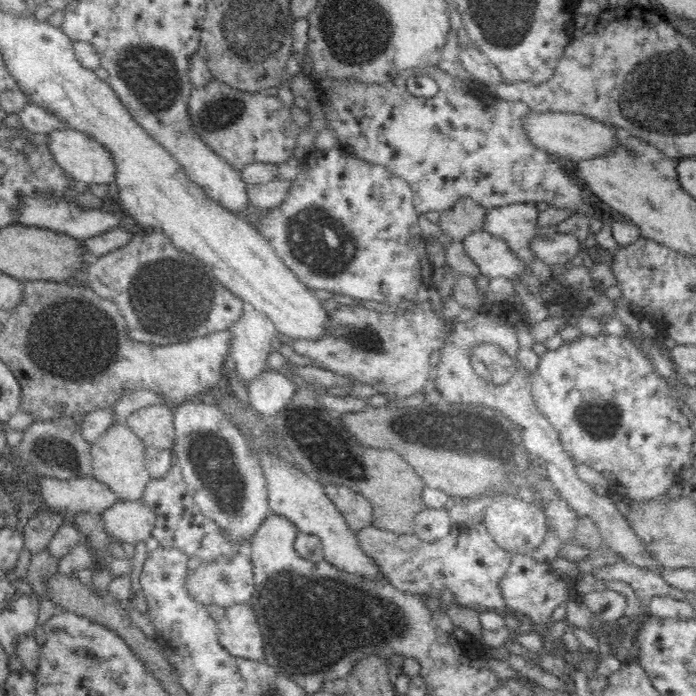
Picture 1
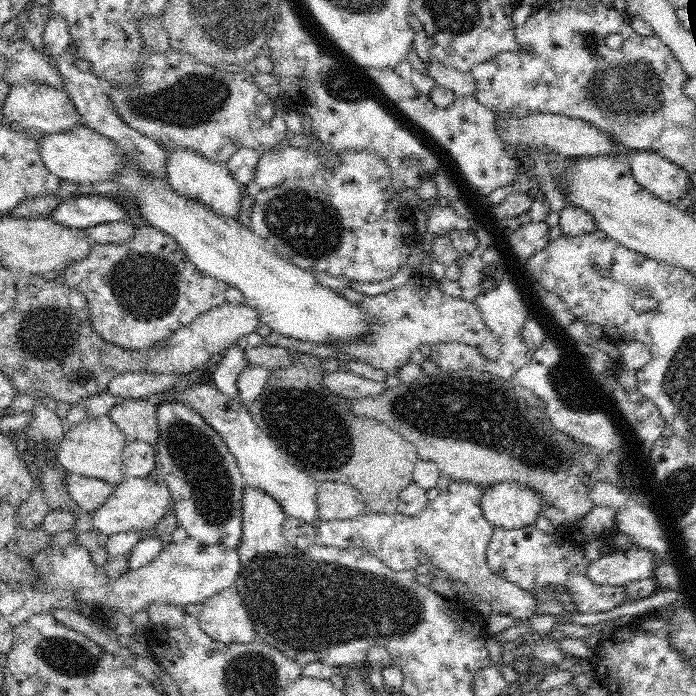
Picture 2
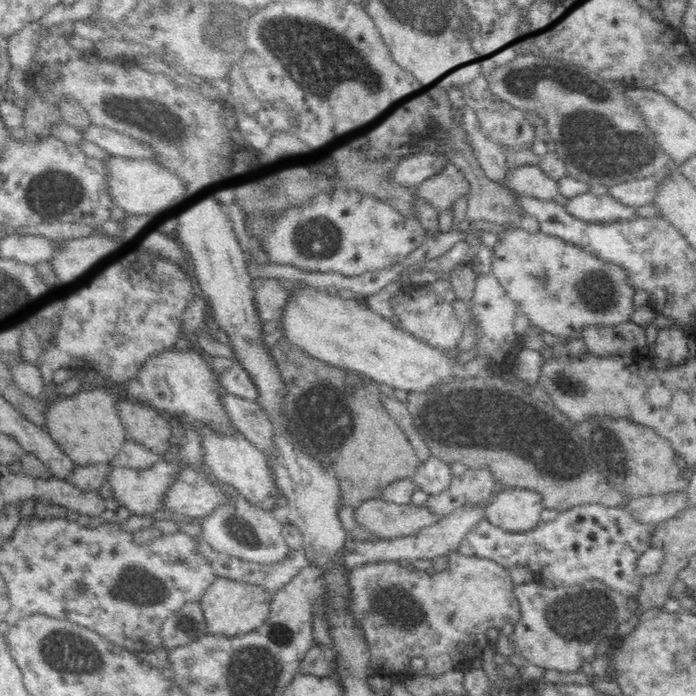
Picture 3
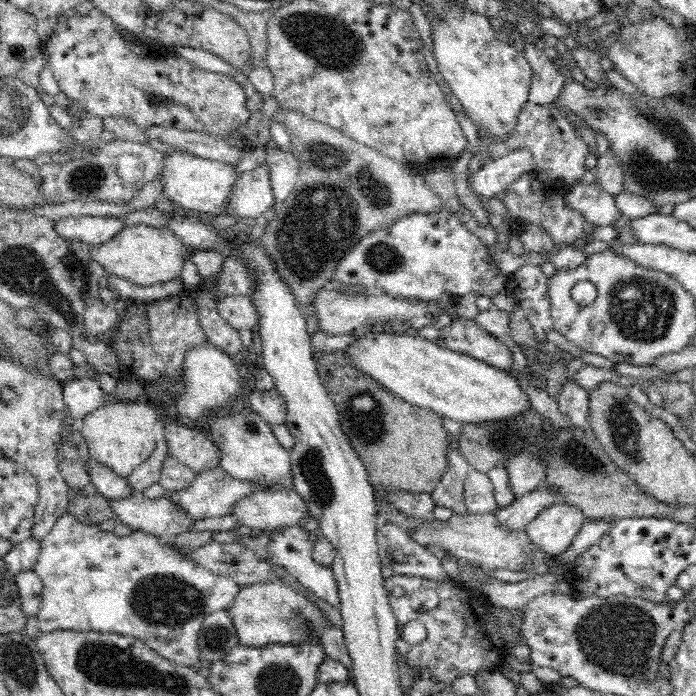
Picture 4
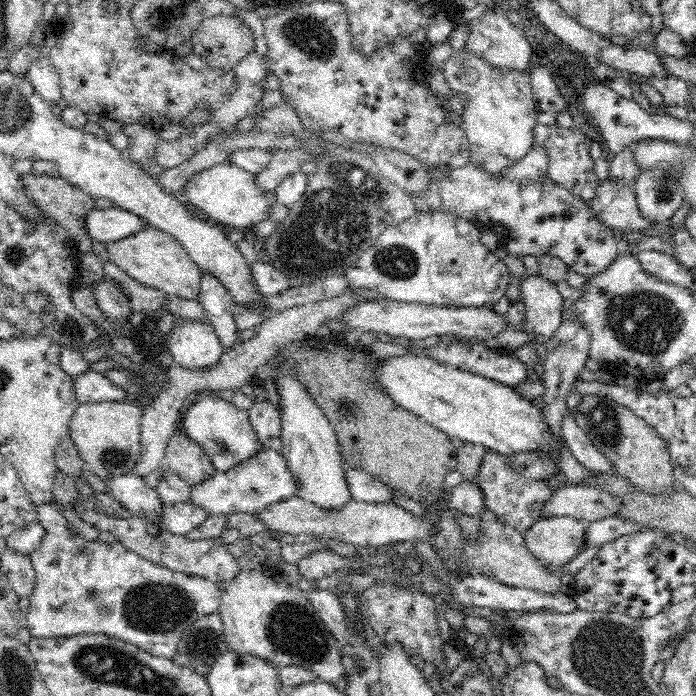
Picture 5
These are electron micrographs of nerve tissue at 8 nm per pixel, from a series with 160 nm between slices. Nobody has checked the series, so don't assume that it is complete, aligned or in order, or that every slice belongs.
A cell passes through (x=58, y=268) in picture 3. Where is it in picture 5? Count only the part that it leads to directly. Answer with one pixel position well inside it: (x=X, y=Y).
(x=152, y=257)

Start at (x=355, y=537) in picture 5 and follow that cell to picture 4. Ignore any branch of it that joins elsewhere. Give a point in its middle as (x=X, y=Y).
(x=263, y=511)

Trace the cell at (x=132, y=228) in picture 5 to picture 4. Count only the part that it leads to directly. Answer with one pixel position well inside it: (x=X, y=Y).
(x=95, y=231)

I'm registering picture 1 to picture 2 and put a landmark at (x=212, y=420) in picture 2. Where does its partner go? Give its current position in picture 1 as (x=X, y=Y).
(x=237, y=431)

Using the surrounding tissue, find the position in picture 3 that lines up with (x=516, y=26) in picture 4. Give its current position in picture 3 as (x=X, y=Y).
(x=481, y=20)

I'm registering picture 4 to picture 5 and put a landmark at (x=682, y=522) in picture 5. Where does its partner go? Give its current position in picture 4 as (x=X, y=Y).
(x=695, y=505)

